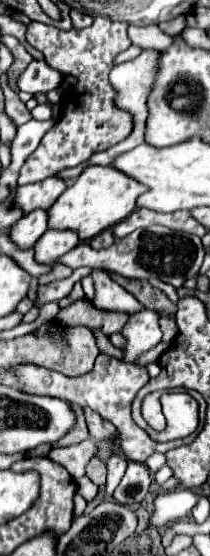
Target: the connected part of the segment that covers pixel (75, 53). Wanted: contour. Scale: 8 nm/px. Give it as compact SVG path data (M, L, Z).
M97 16L93 26L83 30L57 30L43 22L31 22L27 28L27 42L45 54L45 62L65 76L77 78L73 90L65 90L59 102L61 118L43 136L37 150L25 160L17 184L39 182L55 176L63 168L71 168L87 162L95 152L107 150L117 142L125 140L133 130L133 116L127 110L115 106L115 92L109 82L113 60L119 52L131 46L127 36L127 22L111 22L109 18Z

